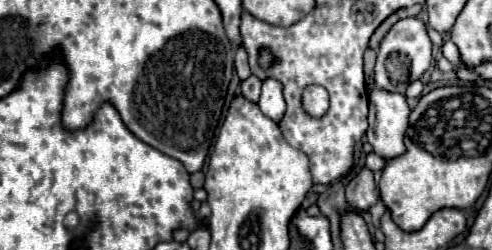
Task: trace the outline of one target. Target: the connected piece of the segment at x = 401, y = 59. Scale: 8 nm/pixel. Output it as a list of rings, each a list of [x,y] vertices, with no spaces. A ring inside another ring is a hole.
[[[405,18],[399,20],[385,40],[381,42],[381,48],[377,52],[377,64],[375,64],[375,86],[387,92],[399,92],[405,94],[409,82],[419,80],[431,66],[431,40],[427,36],[425,24],[419,18]]]

